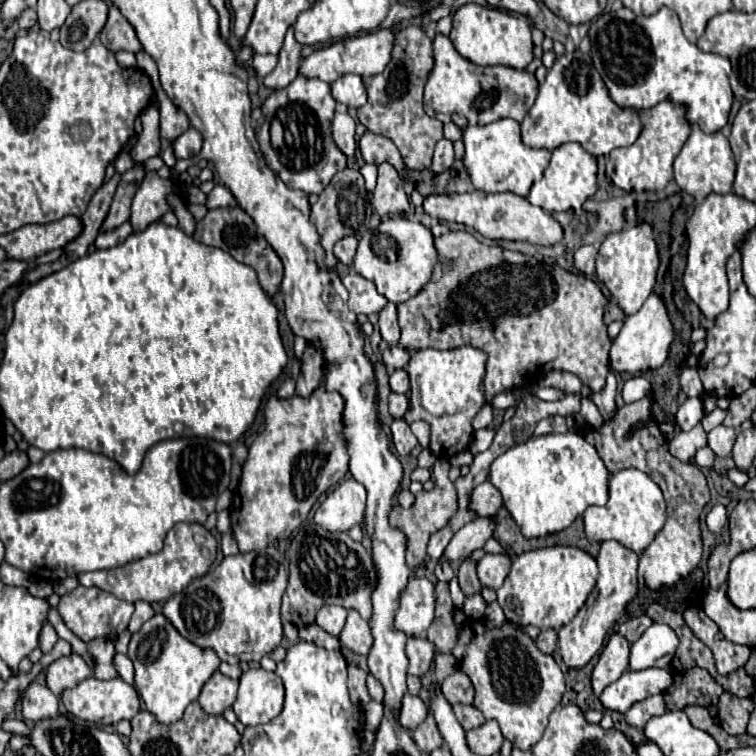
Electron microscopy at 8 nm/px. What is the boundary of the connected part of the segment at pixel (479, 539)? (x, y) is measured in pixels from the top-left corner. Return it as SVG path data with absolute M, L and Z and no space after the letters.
M475 518L469 524L465 524L449 542L445 550L445 558L457 560L457 558L467 558L473 550L483 548L485 542L493 536L495 524L491 518Z

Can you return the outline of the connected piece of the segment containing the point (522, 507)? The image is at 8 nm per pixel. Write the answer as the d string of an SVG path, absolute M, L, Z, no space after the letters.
M575 432L533 436L525 444L515 444L491 464L491 484L503 494L503 504L519 524L525 538L539 538L553 532L561 532L571 526L571 522L581 516L589 506L605 506L607 478L609 472L597 450L581 434Z

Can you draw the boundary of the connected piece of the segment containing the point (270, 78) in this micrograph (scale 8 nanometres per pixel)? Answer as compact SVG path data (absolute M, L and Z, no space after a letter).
M293 28L287 30L283 48L279 52L279 62L273 72L269 72L263 78L263 84L271 90L287 88L299 74L299 64L301 64L301 44L293 36Z

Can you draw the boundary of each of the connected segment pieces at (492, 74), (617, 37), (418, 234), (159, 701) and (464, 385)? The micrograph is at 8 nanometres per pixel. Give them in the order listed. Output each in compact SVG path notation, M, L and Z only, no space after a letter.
M437 34L433 40L433 58L435 66L425 86L425 112L443 124L455 122L459 128L465 128L469 124L491 124L499 118L521 122L535 104L539 82L535 74L529 74L527 70L515 70L509 66L477 66L463 58L443 34Z
M621 8L617 12L603 12L597 20L591 22L589 40L591 40L593 66L601 74L617 106L643 110L655 106L661 100L671 100L673 104L683 104L687 108L687 120L699 124L703 132L717 132L727 124L733 102L733 92L729 82L732 72L731 63L719 54L701 52L695 44L691 44L683 36L679 18L671 8L661 8L653 16L637 16L629 8Z
M407 218L383 220L377 230L367 232L355 254L355 270L359 276L373 280L377 292L389 302L401 304L413 298L433 274L433 264L437 262L437 248L433 244L433 234L421 222L411 222Z
M155 614L141 626L139 632L131 636L127 656L135 666L135 690L147 710L161 724L175 724L181 720L185 708L199 698L203 684L221 664L213 650L201 650L185 640L163 614Z
M473 346L453 350L419 350L409 362L411 378L411 410L405 414L407 422L425 420L431 426L431 452L437 458L451 458L469 448L473 428L471 420L485 406L483 374L487 356Z

